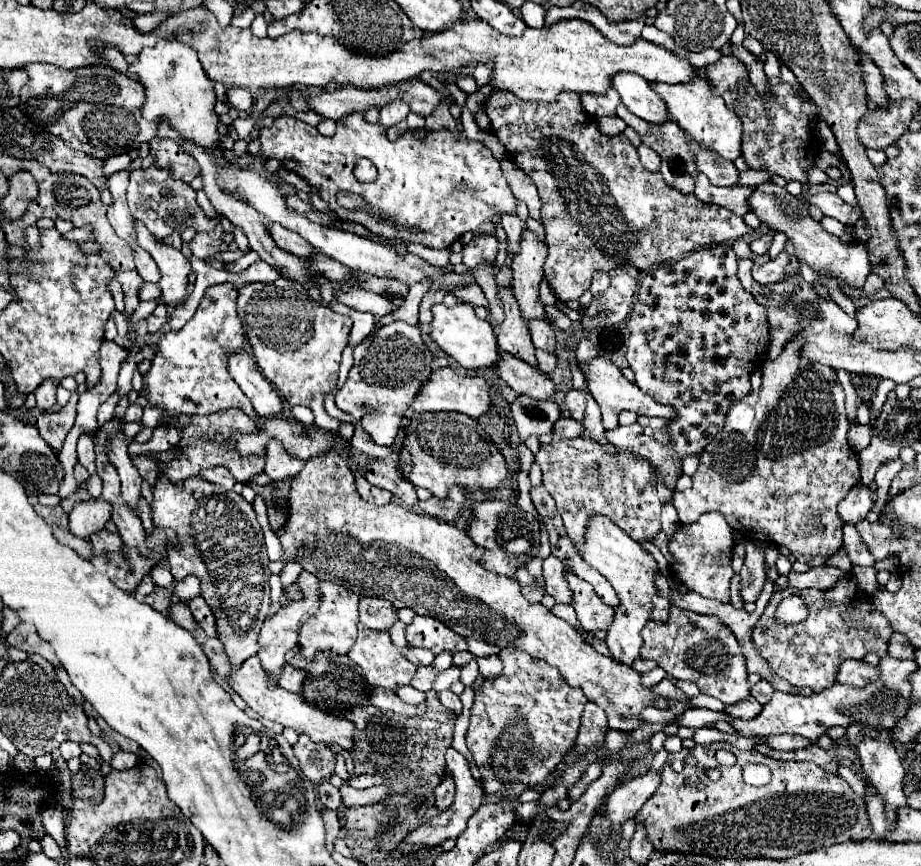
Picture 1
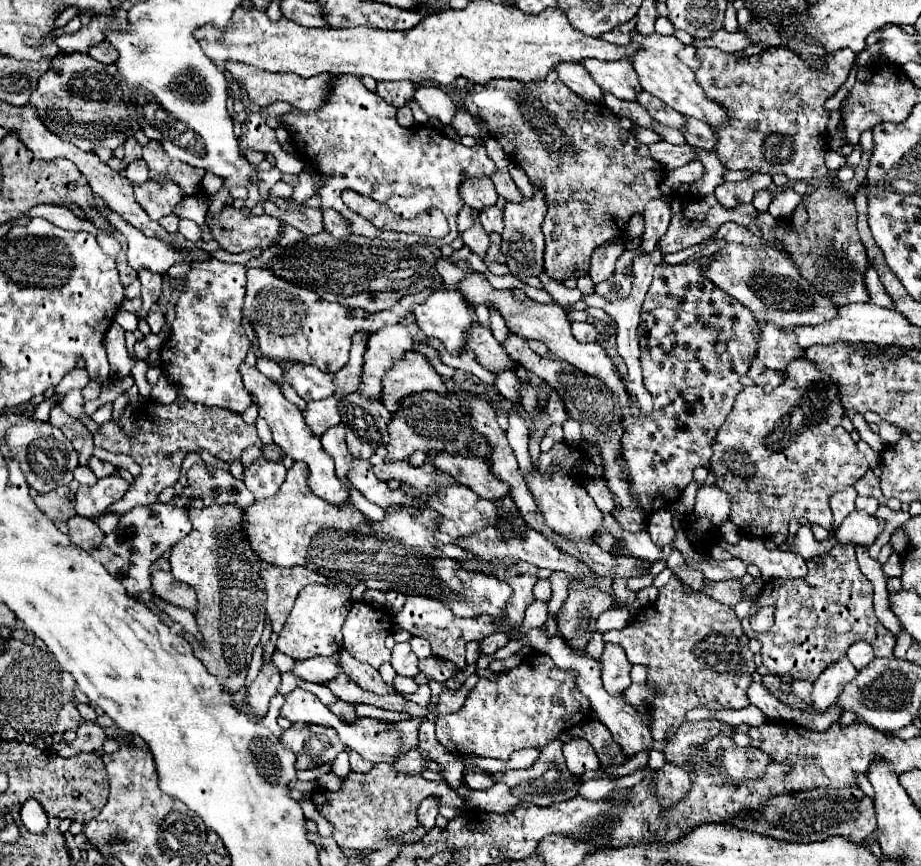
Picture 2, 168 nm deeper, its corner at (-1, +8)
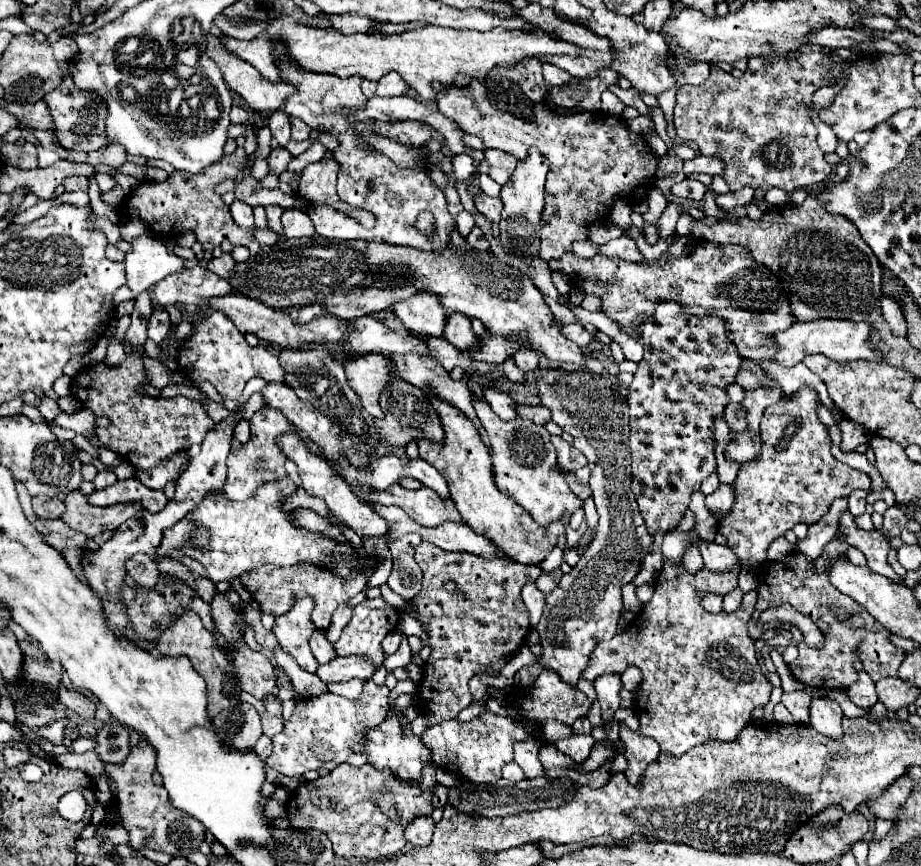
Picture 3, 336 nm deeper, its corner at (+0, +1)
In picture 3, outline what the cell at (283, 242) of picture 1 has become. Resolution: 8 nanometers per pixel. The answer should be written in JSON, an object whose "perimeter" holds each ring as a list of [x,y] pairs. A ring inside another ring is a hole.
{"perimeter":[[[237,138],[237,150],[229,156],[225,156],[221,162],[207,166],[205,170],[191,174],[191,172],[173,172],[165,182],[151,182],[145,180],[139,184],[137,190],[129,192],[125,196],[121,212],[129,218],[139,218],[143,220],[149,230],[157,238],[177,238],[183,230],[189,230],[197,236],[197,240],[203,244],[207,252],[213,252],[221,242],[227,238],[231,244],[247,246],[253,240],[253,228],[241,228],[233,222],[229,208],[223,204],[221,196],[215,194],[215,186],[227,178],[235,180],[239,168],[243,166],[243,158],[247,156],[243,150],[245,138]]]}

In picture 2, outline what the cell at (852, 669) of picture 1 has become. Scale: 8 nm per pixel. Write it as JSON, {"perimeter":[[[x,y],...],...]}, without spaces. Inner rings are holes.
{"perimeter":[[[838,659],[836,663],[830,663],[820,675],[820,679],[814,683],[812,699],[816,711],[826,711],[830,703],[836,701],[842,687],[856,677],[856,673],[856,667],[848,659]]]}

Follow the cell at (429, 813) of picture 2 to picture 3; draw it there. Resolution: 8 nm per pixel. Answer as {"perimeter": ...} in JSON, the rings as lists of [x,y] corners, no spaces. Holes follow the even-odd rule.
{"perimeter":[[[419,816],[405,828],[403,836],[413,846],[427,846],[431,842],[433,828],[435,828],[435,822],[431,816]]]}

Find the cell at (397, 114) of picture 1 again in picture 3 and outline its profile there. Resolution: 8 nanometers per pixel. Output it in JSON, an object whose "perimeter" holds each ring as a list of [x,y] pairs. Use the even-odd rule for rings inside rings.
{"perimeter":[[[389,72],[379,80],[377,86],[377,96],[403,96],[407,90],[407,84],[399,76],[399,72]]]}

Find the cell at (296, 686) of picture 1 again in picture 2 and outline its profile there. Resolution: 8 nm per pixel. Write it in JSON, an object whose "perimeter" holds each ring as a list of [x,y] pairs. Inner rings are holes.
{"perimeter":[[[312,657],[306,661],[296,661],[292,673],[310,683],[328,683],[340,673],[336,657]]]}

